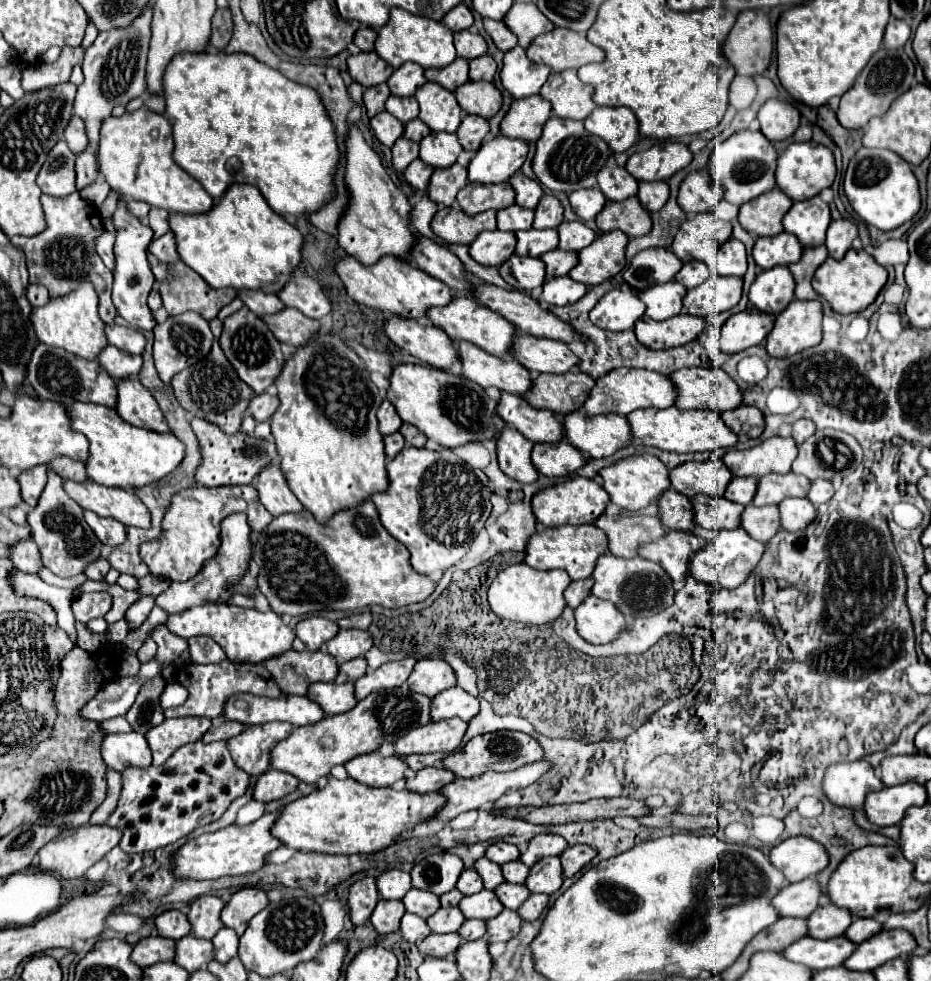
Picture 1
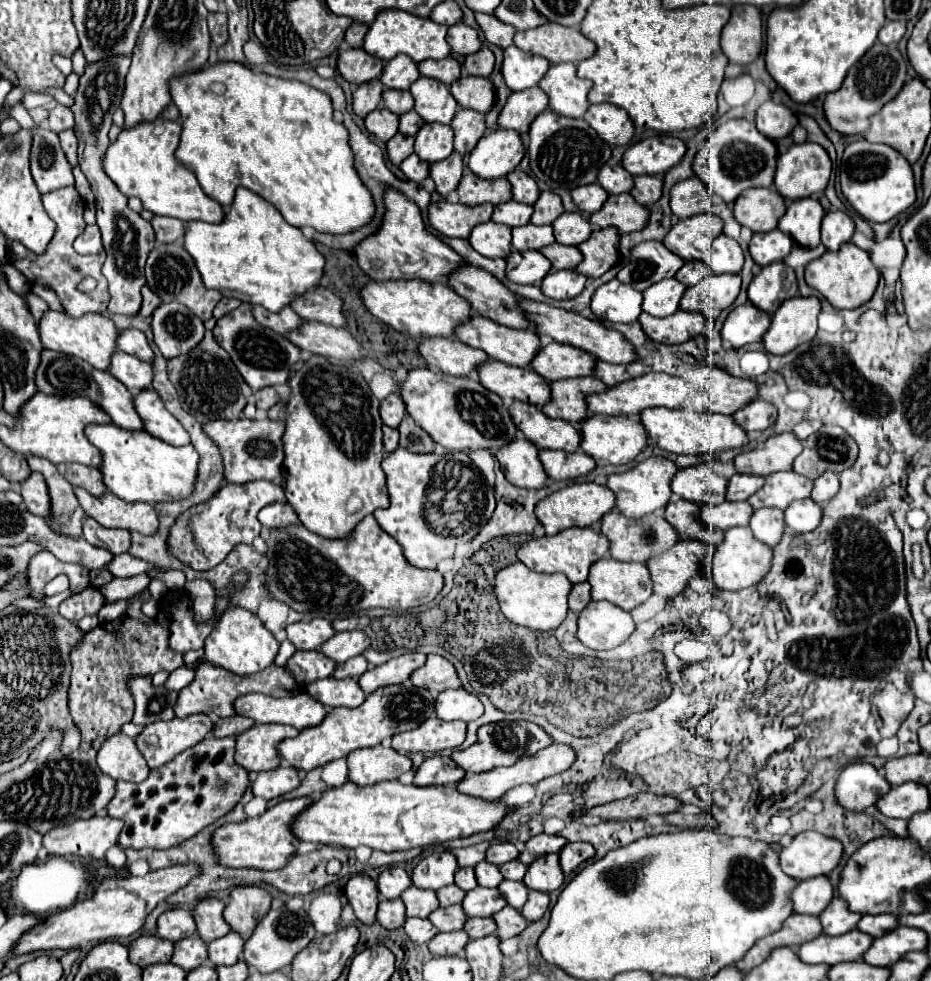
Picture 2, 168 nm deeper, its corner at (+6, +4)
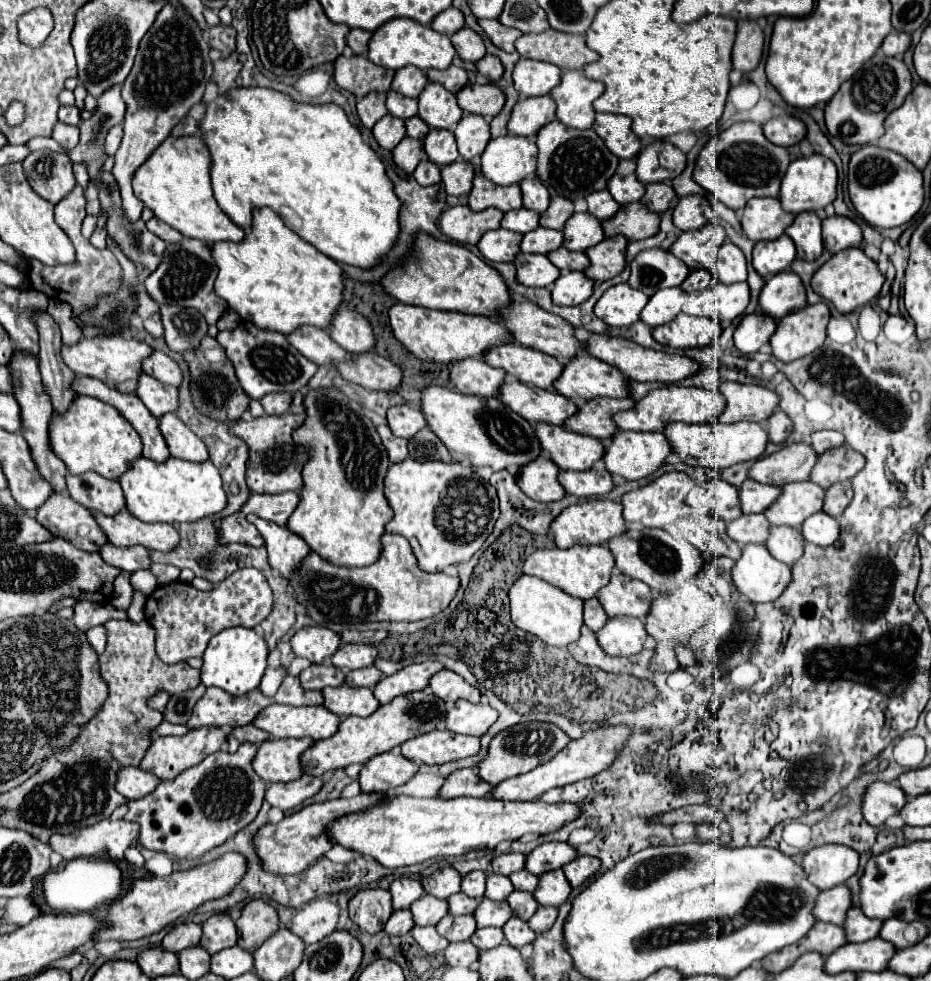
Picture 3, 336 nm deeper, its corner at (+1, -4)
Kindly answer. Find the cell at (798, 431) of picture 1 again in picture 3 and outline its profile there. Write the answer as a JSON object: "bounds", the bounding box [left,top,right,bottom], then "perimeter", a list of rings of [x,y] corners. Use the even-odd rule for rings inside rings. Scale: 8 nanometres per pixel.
{"bounds":[810,430,846,454],"perimeter":[[[820,430],[820,432],[814,432],[812,438],[810,438],[810,444],[812,448],[822,454],[822,452],[828,452],[830,448],[838,448],[838,446],[844,446],[846,440],[840,432],[834,432],[834,430]]]}

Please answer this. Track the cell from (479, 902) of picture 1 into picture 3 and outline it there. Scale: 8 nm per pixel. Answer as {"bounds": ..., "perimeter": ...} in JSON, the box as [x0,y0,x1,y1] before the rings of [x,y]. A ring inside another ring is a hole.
{"bounds":[474,898,514,928],"perimeter":[[[482,898],[482,902],[478,904],[478,908],[474,912],[478,928],[504,926],[512,916],[514,914],[512,914],[512,908],[508,906],[508,902],[494,902],[488,898]]]}

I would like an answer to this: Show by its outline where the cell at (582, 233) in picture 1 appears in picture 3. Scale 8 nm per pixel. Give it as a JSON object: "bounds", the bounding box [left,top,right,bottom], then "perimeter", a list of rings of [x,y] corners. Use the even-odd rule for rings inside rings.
{"bounds":[564,212,604,250],"perimeter":[[[576,212],[568,218],[564,226],[564,248],[586,250],[604,240],[602,224],[588,212]]]}

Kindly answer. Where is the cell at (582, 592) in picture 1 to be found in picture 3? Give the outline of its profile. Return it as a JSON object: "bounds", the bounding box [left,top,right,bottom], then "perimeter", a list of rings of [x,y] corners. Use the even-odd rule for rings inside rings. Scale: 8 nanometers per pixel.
{"bounds":[584,598,608,632],"perimeter":[[[596,598],[584,602],[584,624],[592,632],[598,632],[598,628],[602,628],[606,624],[606,620],[608,620],[608,616]]]}

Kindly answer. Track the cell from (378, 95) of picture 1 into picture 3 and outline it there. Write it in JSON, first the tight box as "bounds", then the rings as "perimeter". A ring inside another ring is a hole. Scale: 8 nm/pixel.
{"bounds":[356,92,386,128],"perimeter":[[[370,92],[368,96],[364,96],[358,104],[356,104],[356,110],[358,110],[358,116],[360,116],[360,122],[366,126],[366,128],[372,128],[382,116],[386,116],[386,94],[384,92]]]}

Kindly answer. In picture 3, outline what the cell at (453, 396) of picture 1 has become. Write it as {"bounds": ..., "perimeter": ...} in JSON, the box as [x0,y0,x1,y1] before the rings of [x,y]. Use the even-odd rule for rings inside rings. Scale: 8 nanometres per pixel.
{"bounds":[422,386,542,472],"perimeter":[[[428,386],[422,392],[422,410],[428,426],[446,444],[454,462],[474,468],[490,466],[496,472],[508,466],[526,466],[542,452],[534,424],[506,408],[498,398],[468,396],[442,386]]]}

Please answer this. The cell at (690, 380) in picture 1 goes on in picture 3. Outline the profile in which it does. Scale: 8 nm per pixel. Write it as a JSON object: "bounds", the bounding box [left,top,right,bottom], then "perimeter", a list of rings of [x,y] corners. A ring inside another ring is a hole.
{"bounds":[720,382,780,424],"perimeter":[[[722,382],[720,390],[726,396],[726,410],[720,416],[720,422],[724,424],[734,424],[740,420],[764,422],[780,404],[780,396],[764,386]]]}

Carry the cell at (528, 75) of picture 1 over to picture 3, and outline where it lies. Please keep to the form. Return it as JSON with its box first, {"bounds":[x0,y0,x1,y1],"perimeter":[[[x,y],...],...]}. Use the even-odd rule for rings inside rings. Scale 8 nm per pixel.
{"bounds":[514,58,562,96],"perimeter":[[[520,58],[514,66],[514,88],[520,96],[544,96],[560,84],[562,72],[550,62]]]}

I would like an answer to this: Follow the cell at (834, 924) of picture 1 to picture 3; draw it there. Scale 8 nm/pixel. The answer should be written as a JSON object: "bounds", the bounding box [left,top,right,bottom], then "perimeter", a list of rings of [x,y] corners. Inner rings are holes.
{"bounds":[844,908,882,942],"perimeter":[[[850,908],[848,918],[844,924],[848,942],[866,942],[870,938],[876,938],[882,928],[882,920],[868,918],[860,908]]]}

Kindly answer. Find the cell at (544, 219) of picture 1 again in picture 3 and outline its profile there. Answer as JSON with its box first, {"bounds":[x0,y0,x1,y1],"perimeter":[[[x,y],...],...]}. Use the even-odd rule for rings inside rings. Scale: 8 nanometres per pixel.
{"bounds":[540,196,574,230],"perimeter":[[[556,196],[550,200],[550,206],[544,214],[540,214],[540,226],[544,228],[554,228],[554,230],[562,230],[566,220],[574,214],[574,204],[568,198]]]}

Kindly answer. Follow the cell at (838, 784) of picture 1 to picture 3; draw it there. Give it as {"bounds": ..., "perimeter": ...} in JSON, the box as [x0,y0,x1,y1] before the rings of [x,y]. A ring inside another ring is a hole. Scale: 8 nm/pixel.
{"bounds":[864,782,906,826],"perimeter":[[[874,782],[864,794],[864,818],[872,826],[882,826],[890,816],[898,814],[906,804],[906,794],[896,784]]]}

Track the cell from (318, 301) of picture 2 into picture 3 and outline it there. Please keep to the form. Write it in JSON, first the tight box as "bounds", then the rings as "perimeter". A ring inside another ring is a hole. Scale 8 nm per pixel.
{"bounds":[328,308,376,354],"perimeter":[[[342,308],[336,314],[338,316],[334,316],[332,320],[334,324],[328,330],[334,342],[338,342],[350,354],[364,354],[374,350],[376,346],[374,330],[362,314],[352,312],[348,308]]]}

